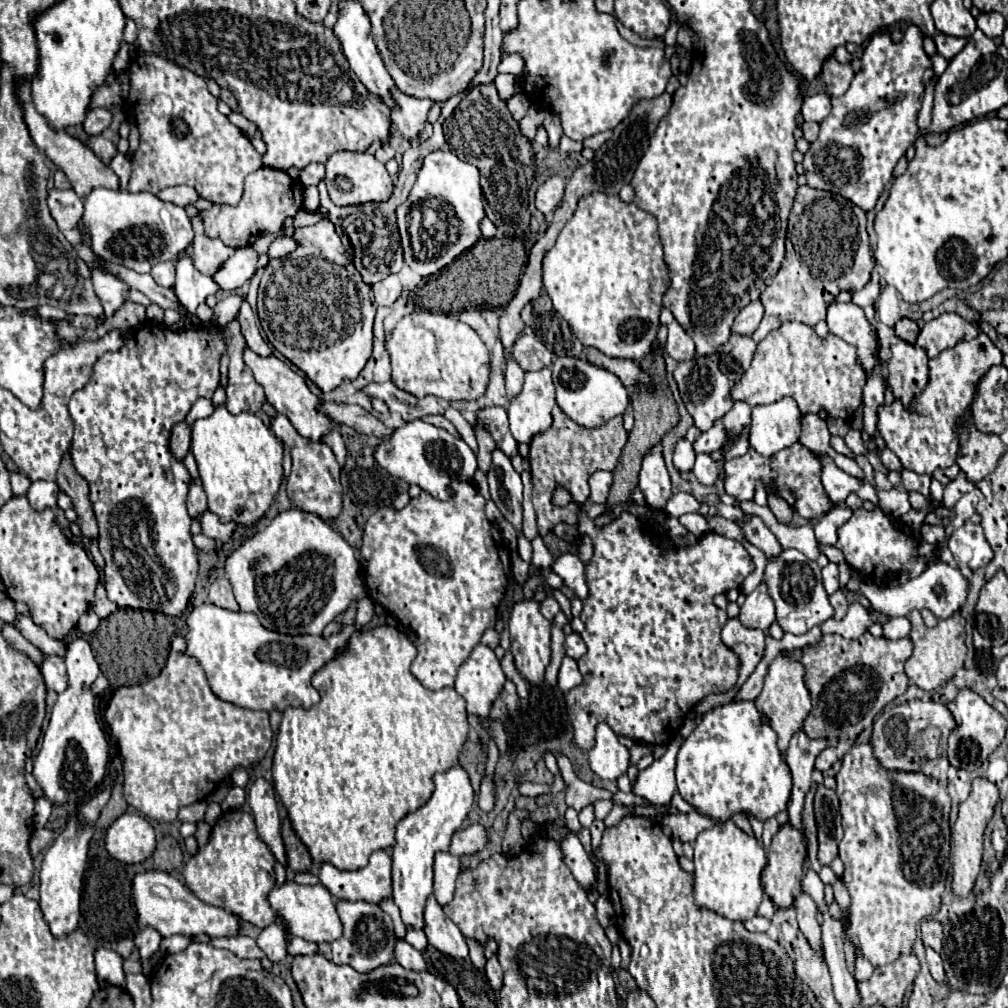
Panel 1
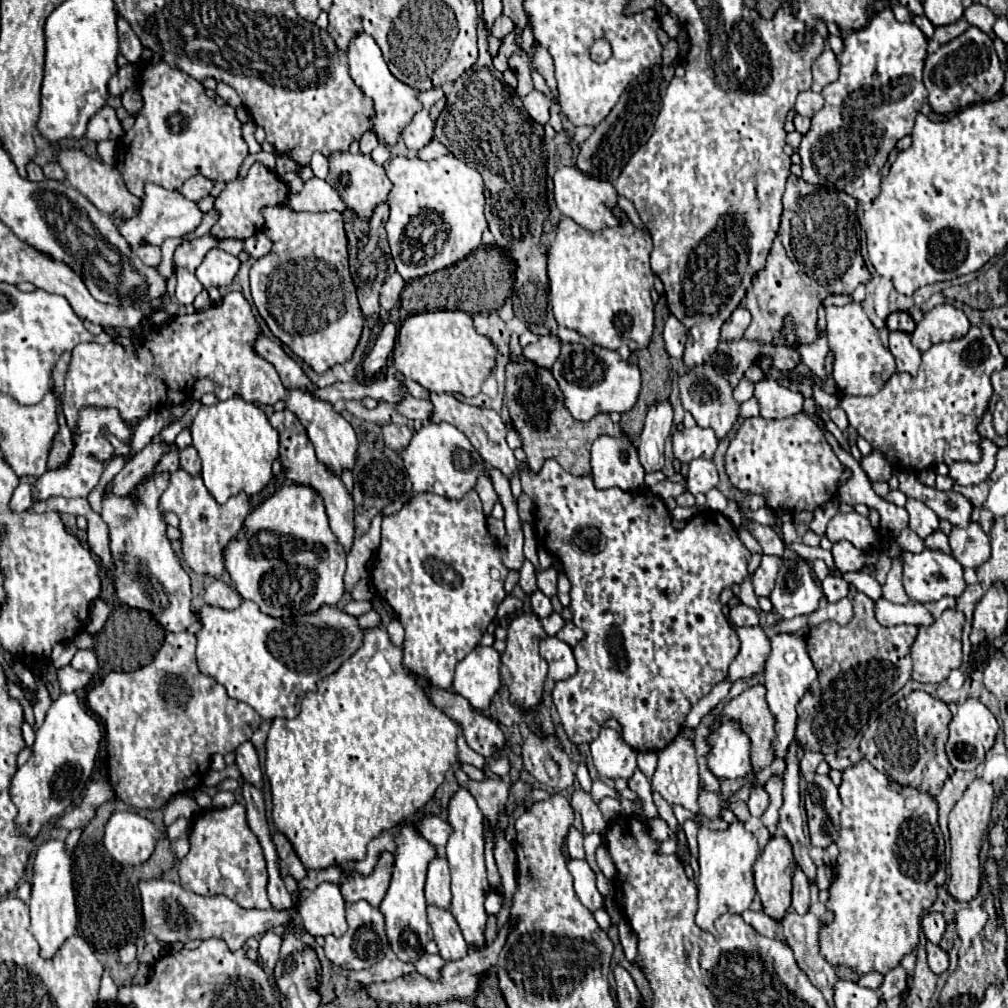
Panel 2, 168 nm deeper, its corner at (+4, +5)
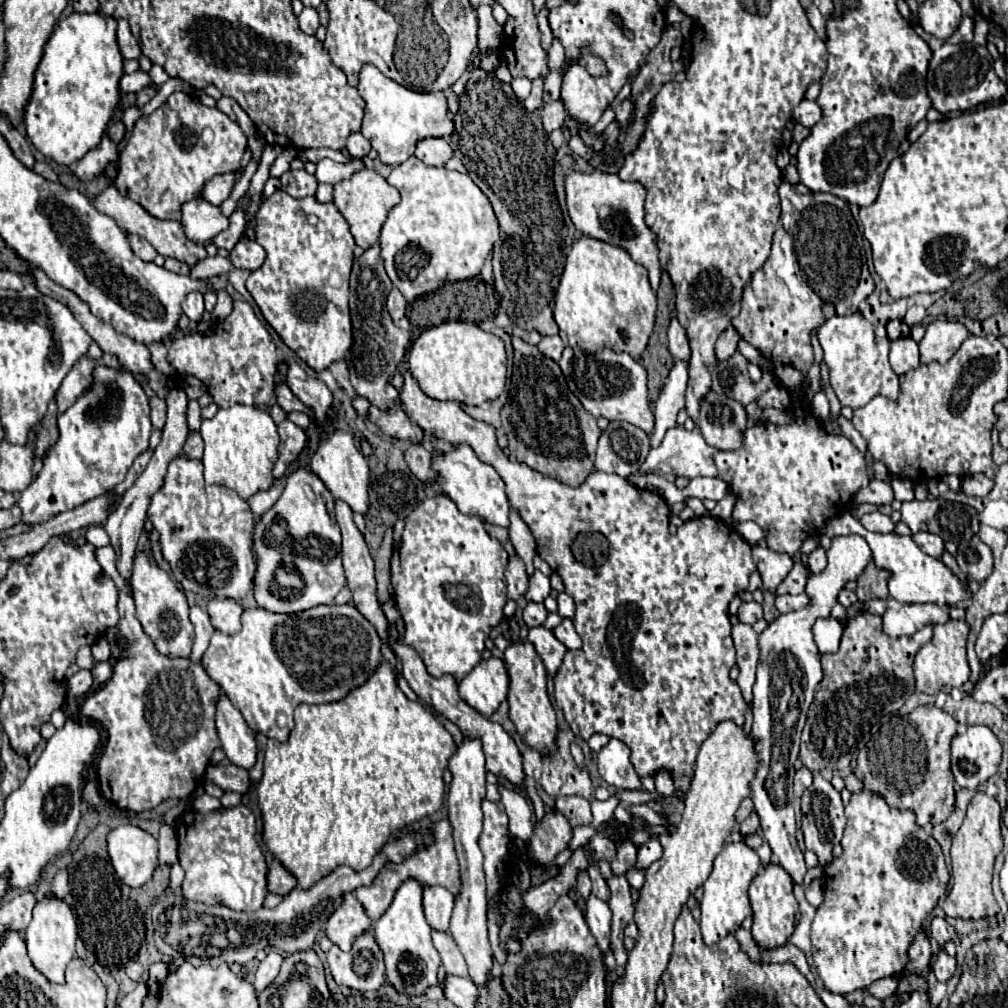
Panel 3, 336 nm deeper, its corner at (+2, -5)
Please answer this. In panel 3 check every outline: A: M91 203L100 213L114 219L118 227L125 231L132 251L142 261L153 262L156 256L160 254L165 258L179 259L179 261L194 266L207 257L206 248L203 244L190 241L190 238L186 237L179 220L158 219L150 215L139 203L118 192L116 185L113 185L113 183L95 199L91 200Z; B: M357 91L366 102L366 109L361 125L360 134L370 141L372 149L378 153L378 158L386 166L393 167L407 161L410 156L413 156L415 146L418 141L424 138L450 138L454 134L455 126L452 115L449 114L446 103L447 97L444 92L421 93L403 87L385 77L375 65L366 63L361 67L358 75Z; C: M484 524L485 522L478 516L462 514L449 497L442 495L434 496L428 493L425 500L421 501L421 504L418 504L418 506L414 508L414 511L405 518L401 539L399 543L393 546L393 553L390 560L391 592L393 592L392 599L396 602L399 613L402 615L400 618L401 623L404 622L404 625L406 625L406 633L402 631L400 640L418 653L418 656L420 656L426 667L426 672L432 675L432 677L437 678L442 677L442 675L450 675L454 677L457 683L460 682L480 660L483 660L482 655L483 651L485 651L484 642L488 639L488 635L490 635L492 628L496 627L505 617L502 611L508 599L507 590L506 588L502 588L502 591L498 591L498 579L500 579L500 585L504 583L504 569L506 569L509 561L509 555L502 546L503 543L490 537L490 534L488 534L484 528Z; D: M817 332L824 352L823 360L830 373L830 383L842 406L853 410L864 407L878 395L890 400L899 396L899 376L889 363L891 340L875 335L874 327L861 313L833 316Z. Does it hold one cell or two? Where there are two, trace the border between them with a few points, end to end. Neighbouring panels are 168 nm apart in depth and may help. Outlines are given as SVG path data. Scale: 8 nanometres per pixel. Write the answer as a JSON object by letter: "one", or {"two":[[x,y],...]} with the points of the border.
{"A":{"two":[[127,234],[133,233],[142,236],[158,254]]},"B":"one","C":"one","D":"one"}

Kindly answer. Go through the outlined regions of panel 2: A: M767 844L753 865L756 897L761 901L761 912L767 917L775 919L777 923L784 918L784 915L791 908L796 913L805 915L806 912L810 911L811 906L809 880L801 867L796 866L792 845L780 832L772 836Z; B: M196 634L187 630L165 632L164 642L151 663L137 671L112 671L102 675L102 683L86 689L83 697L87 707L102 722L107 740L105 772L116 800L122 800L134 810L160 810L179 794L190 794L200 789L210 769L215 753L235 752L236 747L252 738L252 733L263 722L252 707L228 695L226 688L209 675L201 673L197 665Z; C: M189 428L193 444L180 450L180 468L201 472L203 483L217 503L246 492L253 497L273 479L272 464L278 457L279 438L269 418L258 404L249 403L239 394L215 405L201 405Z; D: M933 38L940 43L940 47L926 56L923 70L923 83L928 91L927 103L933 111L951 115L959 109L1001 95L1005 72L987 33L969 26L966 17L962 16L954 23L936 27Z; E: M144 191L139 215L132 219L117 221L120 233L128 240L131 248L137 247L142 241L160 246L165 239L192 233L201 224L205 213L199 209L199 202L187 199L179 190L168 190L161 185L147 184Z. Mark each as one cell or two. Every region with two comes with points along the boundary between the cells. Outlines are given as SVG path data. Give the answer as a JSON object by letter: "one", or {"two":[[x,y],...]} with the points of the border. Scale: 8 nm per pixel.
{"A":{"two":[[796,866],[791,876],[791,907]]},"B":"one","C":{"two":[[193,444],[198,453],[201,471]]},"D":{"two":[[969,28],[954,37],[940,44]]},"E":"one"}

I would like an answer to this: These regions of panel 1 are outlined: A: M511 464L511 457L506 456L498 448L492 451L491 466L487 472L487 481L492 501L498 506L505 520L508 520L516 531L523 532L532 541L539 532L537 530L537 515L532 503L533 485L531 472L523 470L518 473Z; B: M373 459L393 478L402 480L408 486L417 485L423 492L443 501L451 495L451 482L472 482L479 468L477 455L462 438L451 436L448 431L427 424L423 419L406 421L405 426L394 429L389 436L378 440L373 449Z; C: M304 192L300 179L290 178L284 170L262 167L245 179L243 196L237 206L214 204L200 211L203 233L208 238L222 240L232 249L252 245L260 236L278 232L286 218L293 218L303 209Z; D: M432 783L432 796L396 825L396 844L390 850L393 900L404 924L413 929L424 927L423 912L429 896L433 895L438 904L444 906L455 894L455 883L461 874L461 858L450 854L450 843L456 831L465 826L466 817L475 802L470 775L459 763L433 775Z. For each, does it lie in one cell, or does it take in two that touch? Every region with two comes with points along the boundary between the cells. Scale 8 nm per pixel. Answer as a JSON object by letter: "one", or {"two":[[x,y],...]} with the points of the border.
{"A":{"two":[[521,473],[522,502],[521,531]]},"B":"one","C":"one","D":{"two":[[448,851],[439,850],[434,855],[432,865],[433,894]]}}

